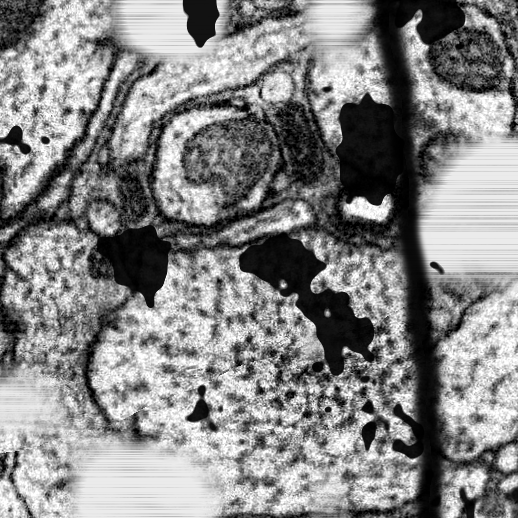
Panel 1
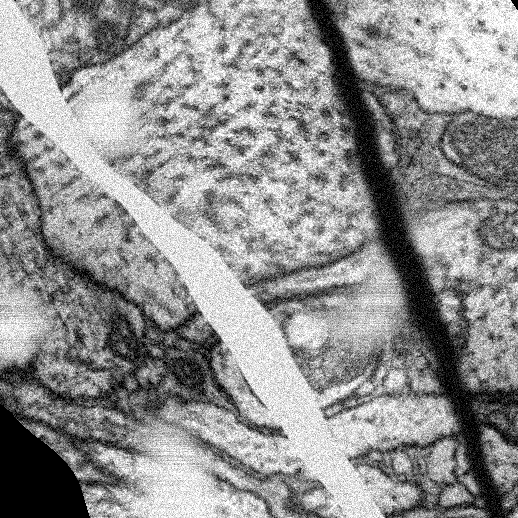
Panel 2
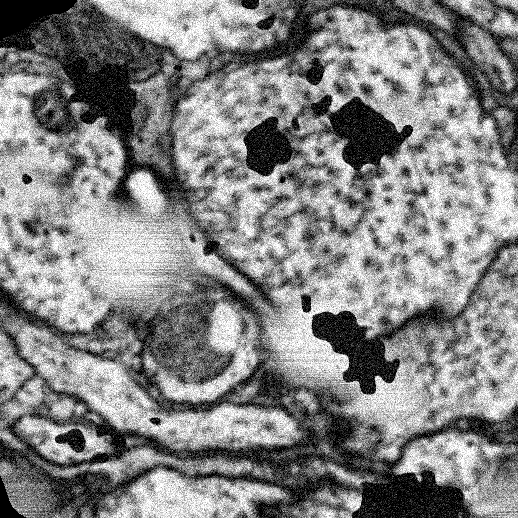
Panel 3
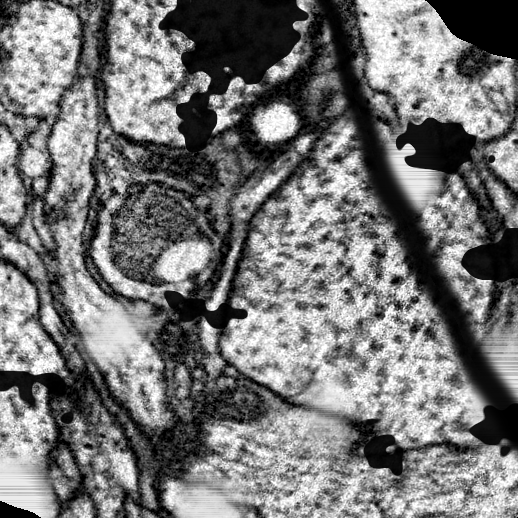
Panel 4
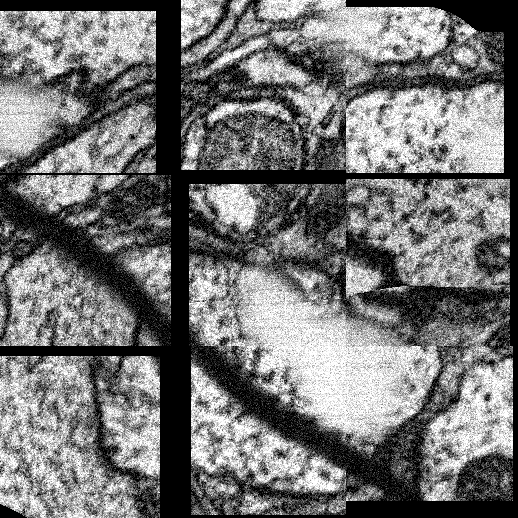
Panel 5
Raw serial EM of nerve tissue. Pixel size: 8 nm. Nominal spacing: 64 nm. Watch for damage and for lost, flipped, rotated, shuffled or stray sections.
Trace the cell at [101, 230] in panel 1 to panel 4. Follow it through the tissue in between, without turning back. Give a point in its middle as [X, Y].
[183, 381]

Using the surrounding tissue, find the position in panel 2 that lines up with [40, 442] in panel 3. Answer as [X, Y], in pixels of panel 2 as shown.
[402, 504]

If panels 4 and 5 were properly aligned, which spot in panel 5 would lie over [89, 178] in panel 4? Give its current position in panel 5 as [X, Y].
[302, 86]

